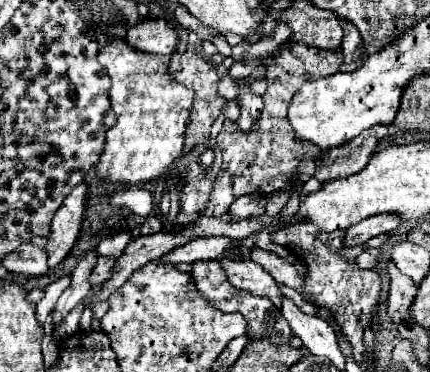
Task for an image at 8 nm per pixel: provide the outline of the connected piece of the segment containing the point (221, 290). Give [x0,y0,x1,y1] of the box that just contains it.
[192,260,272,340]

